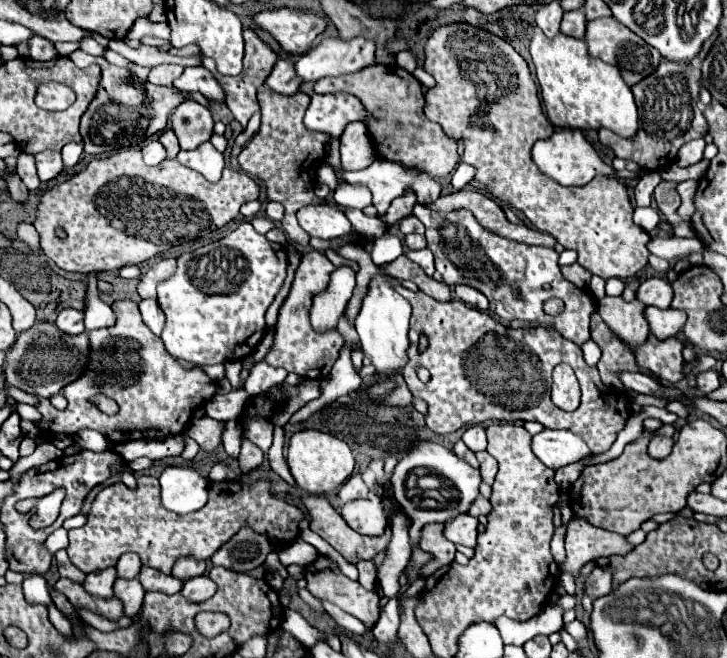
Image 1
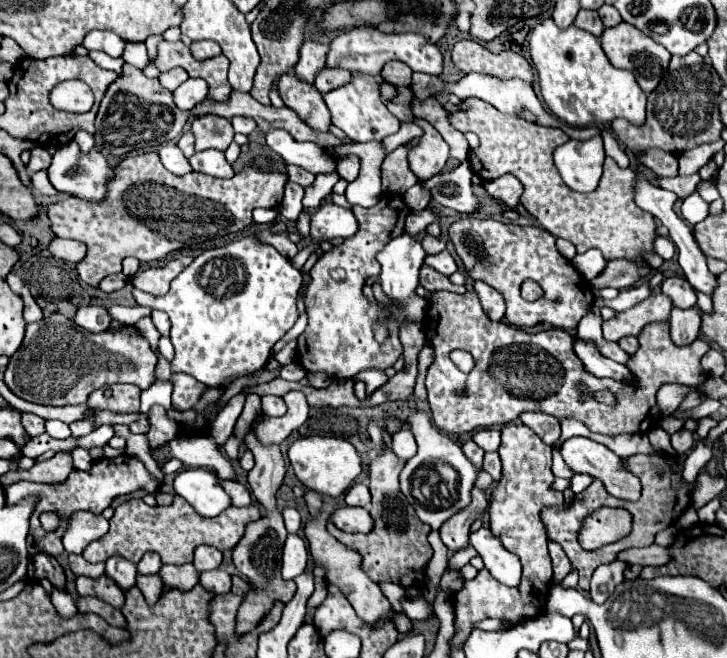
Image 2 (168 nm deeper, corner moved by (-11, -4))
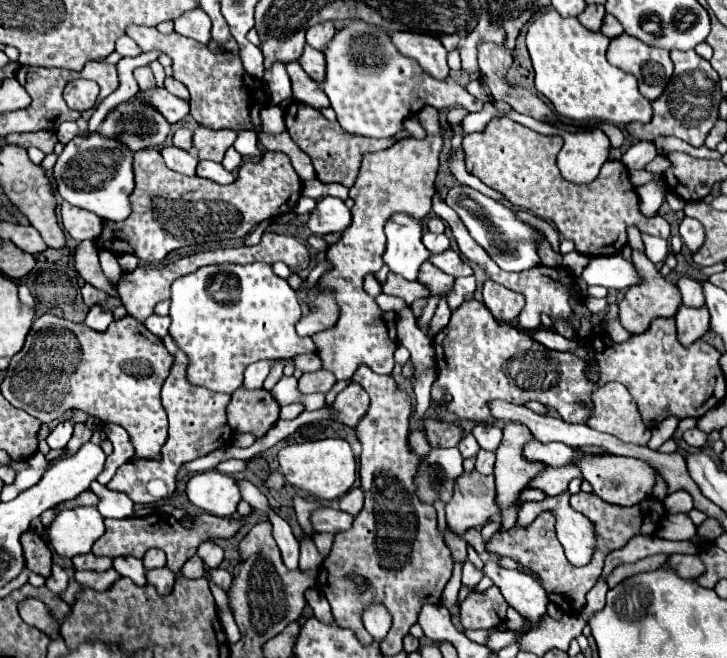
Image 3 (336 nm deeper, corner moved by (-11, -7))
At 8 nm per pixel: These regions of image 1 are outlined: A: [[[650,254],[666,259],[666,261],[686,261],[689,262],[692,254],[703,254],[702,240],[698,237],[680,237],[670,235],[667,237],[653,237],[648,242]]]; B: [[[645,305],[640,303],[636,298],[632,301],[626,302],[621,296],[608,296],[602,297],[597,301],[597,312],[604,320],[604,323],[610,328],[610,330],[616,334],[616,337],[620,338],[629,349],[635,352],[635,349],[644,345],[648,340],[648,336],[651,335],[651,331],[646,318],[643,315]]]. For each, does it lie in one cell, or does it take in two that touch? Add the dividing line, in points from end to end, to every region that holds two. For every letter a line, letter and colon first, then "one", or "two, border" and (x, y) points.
A: one
B: one

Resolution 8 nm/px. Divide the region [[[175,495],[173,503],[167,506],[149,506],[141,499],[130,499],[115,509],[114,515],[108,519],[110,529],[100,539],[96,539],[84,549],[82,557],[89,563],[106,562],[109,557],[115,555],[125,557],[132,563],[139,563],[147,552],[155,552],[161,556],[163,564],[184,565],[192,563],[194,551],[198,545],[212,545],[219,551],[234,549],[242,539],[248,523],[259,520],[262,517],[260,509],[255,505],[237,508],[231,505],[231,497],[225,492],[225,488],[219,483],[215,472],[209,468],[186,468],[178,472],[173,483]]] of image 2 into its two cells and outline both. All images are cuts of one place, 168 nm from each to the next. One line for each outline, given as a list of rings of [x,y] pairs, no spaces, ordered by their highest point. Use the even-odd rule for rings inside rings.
[[[186,468],[173,483],[175,493],[191,504],[203,517],[216,517],[231,505],[231,497],[209,468]]]
[[[177,494],[168,507],[157,504],[153,507],[141,499],[130,499],[115,509],[114,515],[108,519],[110,529],[107,534],[90,543],[82,557],[89,563],[99,563],[117,555],[137,564],[145,553],[155,552],[161,556],[163,564],[184,565],[193,562],[198,545],[212,545],[222,552],[234,549],[242,539],[247,524],[261,517],[260,509],[255,505],[241,508],[230,505],[216,517],[203,517]]]

